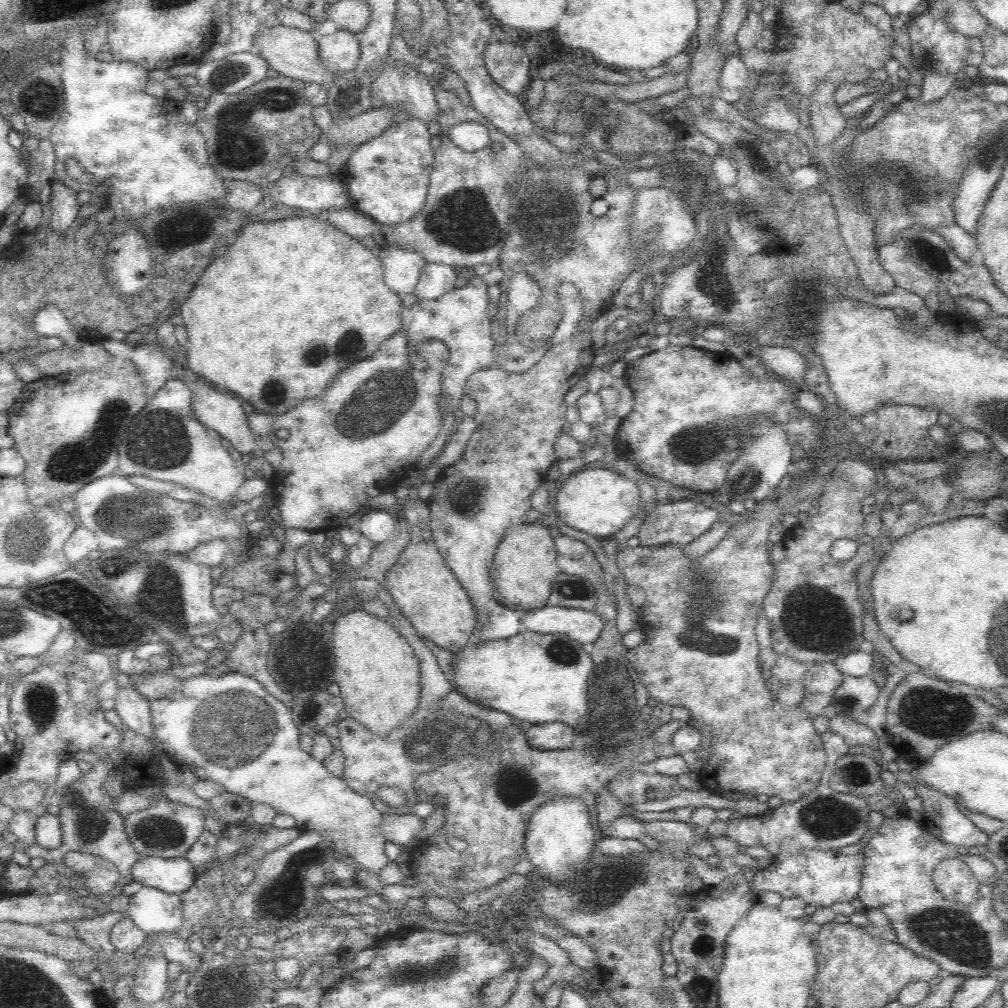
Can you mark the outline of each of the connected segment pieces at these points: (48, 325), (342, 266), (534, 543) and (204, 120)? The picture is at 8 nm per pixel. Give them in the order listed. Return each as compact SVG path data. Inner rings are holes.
M54 305L45 306L36 313L34 326L42 337L58 337L63 345L76 350L84 346L80 337L69 327L65 314Z
M311 213L273 221L245 221L241 232L236 237L236 242L228 246L228 250L219 257L214 257L212 262L206 265L194 286L190 287L192 287L190 295L177 310L181 313L187 330L186 352L184 353L186 354L184 360L188 362L186 366L192 372L196 372L199 378L204 378L212 385L222 386L222 390L230 393L236 392L240 398L250 402L258 410L258 414L284 414L300 404L302 400L321 395L338 371L368 359L380 344L384 343L384 340L401 330L401 312L404 309L402 300L383 281L383 264L376 250L369 249L357 238L344 233L342 229L332 225L328 219Z
M540 519L532 524L525 521L524 524L516 524L504 532L504 538L500 540L498 548L494 554L492 568L490 568L490 577L492 577L492 586L494 587L494 599L503 606L511 610L522 610L530 612L536 608L542 608L547 605L552 583L557 580L561 574L557 564L557 550L555 549L555 540L549 532L550 525L545 519Z
M280 75L278 78L264 78L233 96L219 91L212 93L204 110L198 112L195 126L204 138L208 162L216 169L219 178L227 183L248 180L266 192L279 182L286 167L293 167L292 159L308 157L308 150L320 140L322 130L316 125L314 115L315 108L305 97L305 84Z

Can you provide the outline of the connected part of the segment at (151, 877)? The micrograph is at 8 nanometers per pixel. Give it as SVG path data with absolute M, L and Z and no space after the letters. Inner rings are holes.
M140 856L131 866L131 875L142 887L159 888L179 895L198 883L194 870L194 865L185 856L169 859Z

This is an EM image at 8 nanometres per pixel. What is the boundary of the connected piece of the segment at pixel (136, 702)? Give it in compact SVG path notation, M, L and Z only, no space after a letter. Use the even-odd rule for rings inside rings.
M131 682L119 688L114 709L132 731L150 738L154 735L149 700L140 695Z

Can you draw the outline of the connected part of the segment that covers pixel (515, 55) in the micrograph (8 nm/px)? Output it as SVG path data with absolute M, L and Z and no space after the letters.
M513 36L511 42L504 42L504 40L490 40L484 52L484 61L490 76L492 76L492 79L496 84L501 88L504 88L506 92L510 92L510 94L518 98L525 97L526 91L531 82L531 58L526 53L522 38Z

